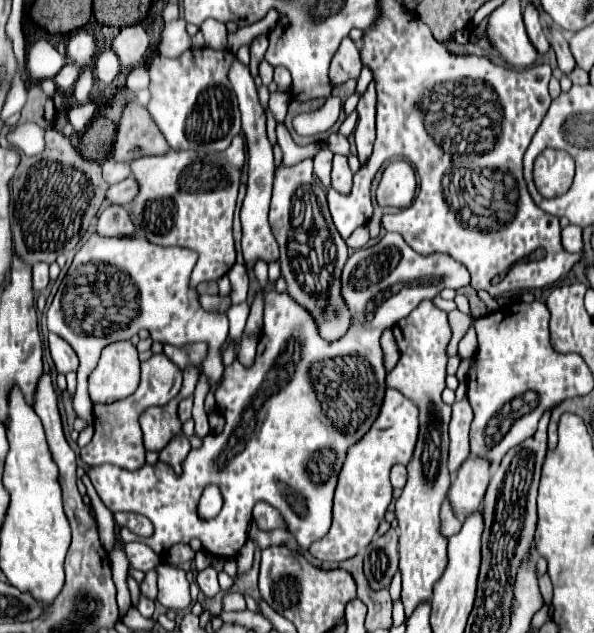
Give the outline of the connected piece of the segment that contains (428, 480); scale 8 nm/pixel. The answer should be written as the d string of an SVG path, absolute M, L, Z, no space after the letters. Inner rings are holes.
M422 301L414 313L398 321L392 327L394 339L400 349L398 365L388 373L386 383L402 391L418 407L420 433L414 447L414 455L408 469L408 483L396 501L396 519L400 531L400 571L402 571L402 601L406 615L410 615L416 605L432 597L434 583L446 569L446 539L440 535L440 505L450 487L448 470L449 434L452 407L442 401L442 391L446 387L446 347L450 343L452 331L448 325L448 315L432 305L432 301Z

